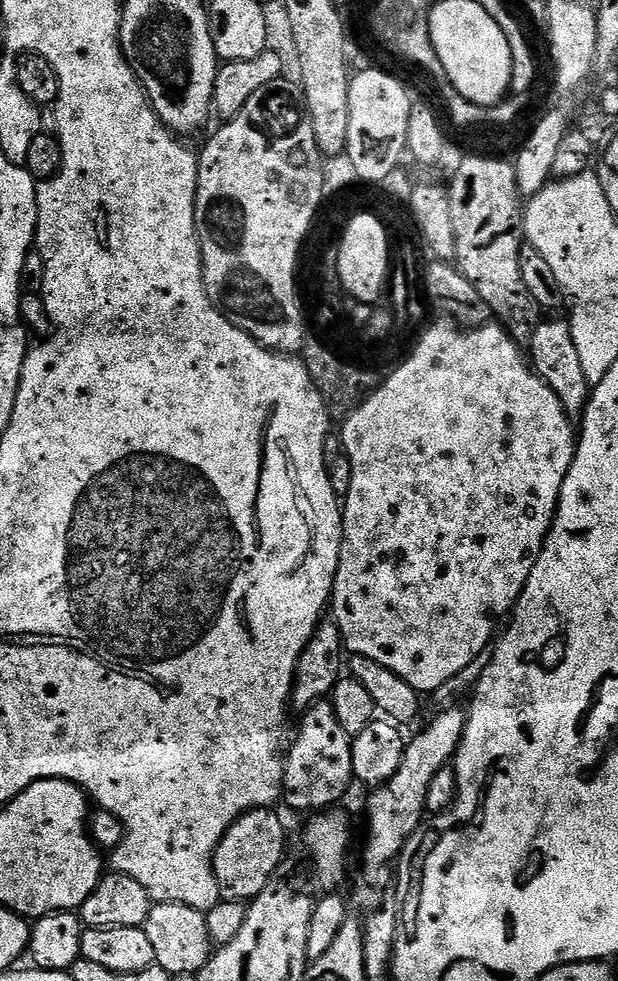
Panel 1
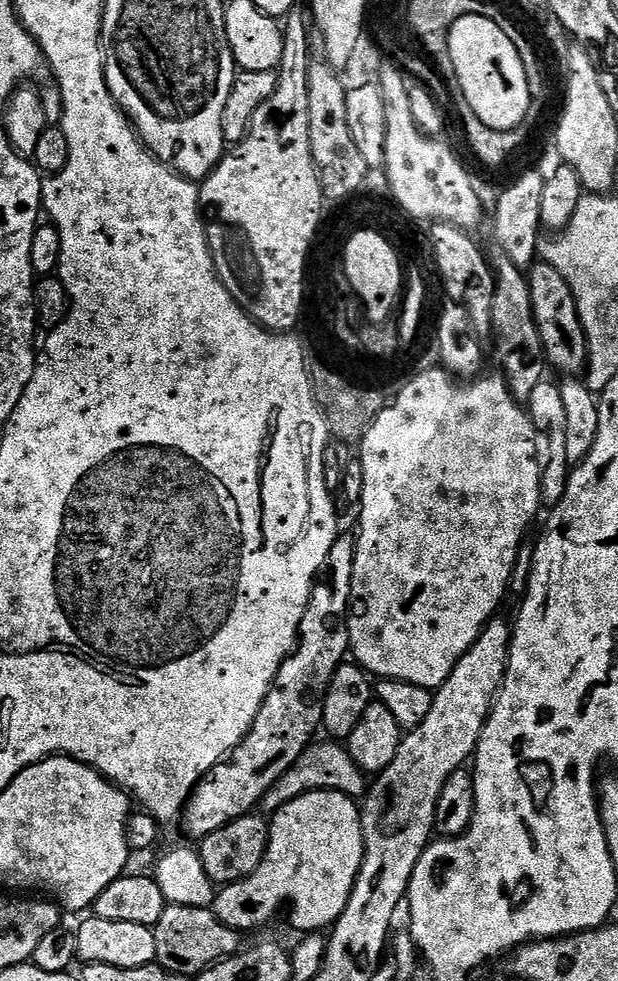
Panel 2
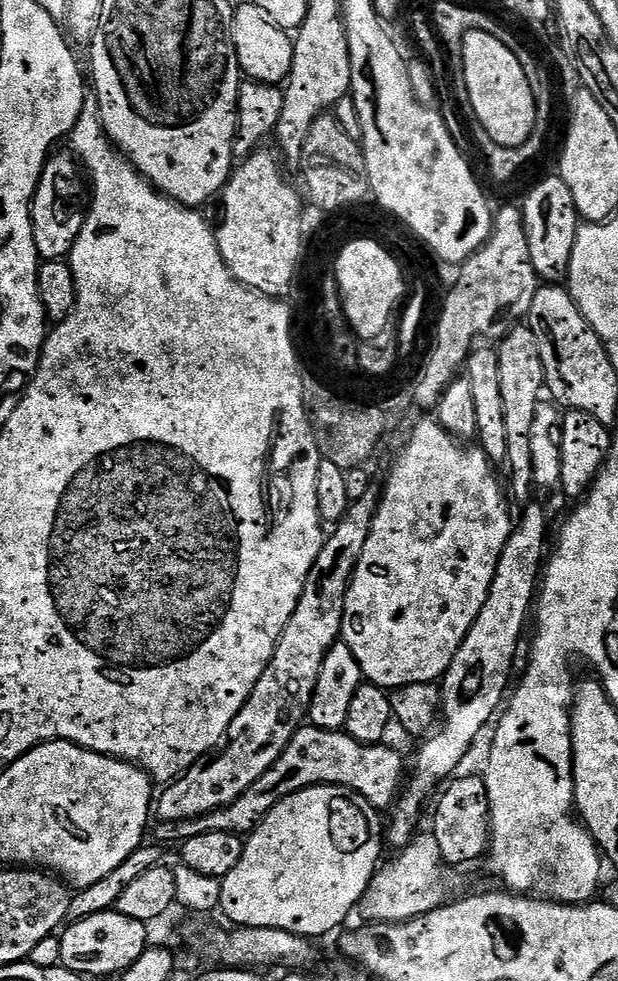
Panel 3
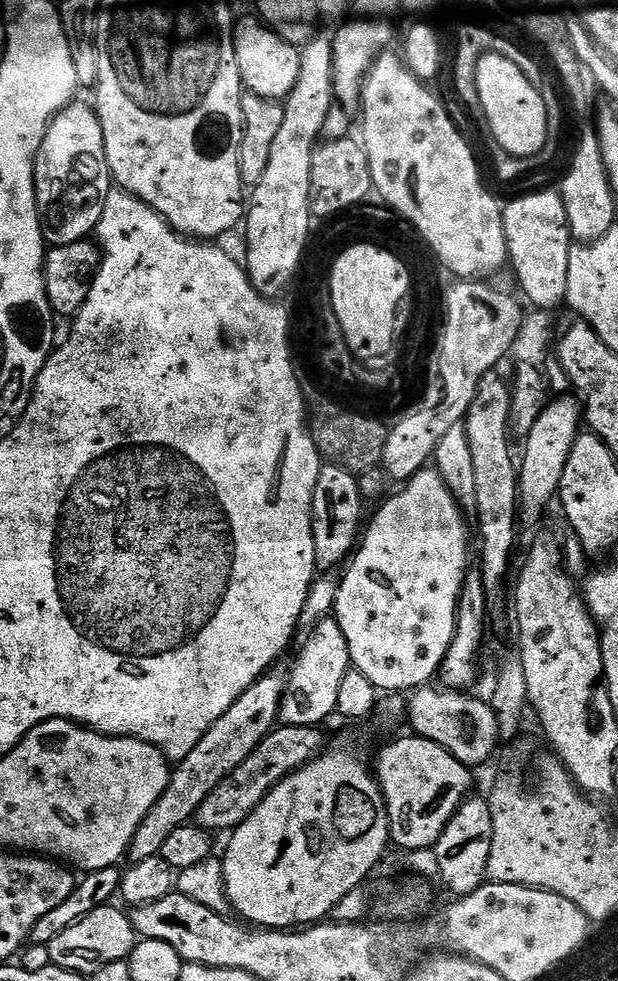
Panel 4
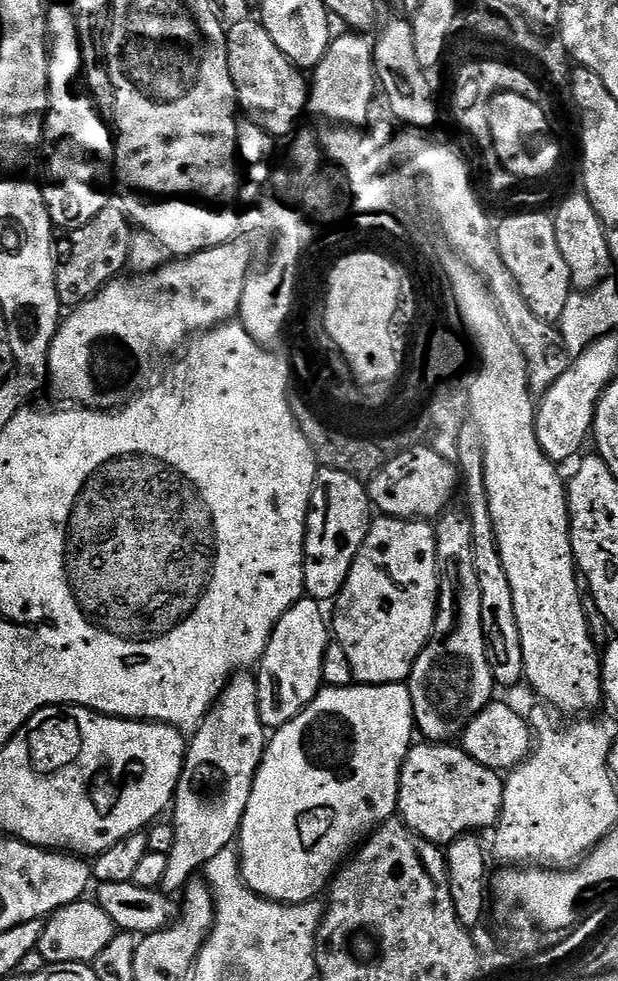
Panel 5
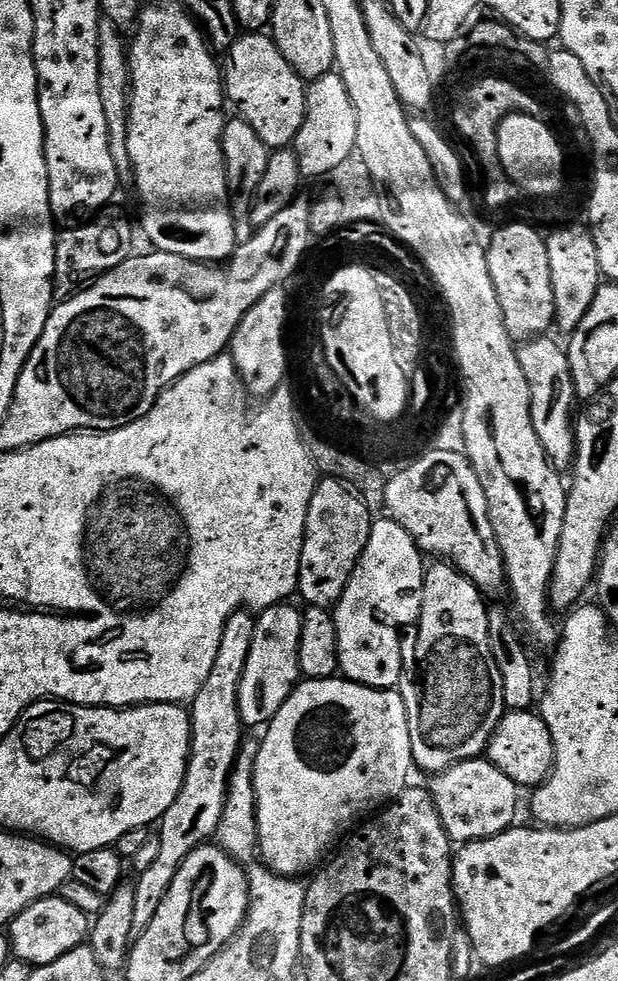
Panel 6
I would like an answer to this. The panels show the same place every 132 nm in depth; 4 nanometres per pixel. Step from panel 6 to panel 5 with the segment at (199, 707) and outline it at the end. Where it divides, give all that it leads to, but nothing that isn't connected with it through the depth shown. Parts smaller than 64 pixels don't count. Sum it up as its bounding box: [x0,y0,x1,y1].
[159,670,266,894]

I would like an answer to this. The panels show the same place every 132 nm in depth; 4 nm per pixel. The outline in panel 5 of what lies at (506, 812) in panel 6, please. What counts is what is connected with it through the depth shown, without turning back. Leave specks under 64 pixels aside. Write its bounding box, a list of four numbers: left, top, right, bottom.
[399,742,505,846]

